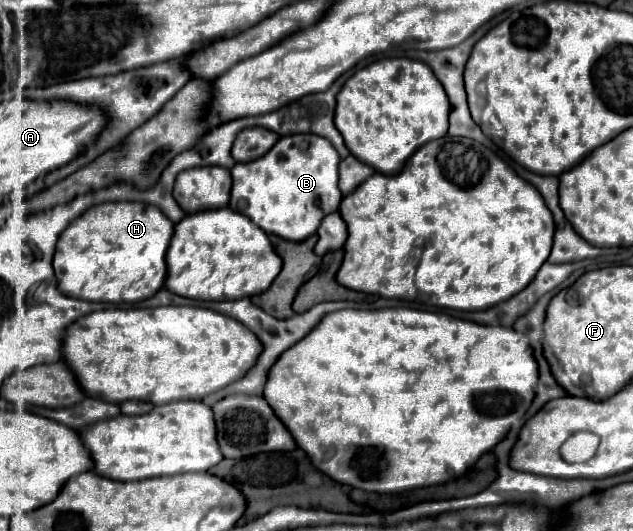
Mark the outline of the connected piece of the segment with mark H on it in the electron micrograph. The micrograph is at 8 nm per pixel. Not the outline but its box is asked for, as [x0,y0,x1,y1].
[53,203,173,303]

